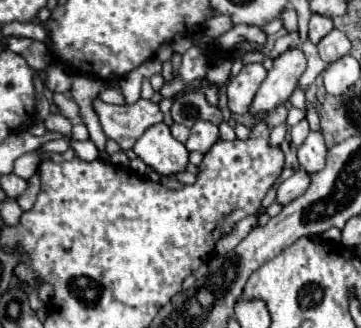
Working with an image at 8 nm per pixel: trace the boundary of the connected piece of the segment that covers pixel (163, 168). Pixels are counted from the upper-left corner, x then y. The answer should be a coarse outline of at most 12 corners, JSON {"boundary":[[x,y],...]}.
{"boundary":[[165,123],[151,125],[133,151],[159,175],[183,171],[185,145]]}

